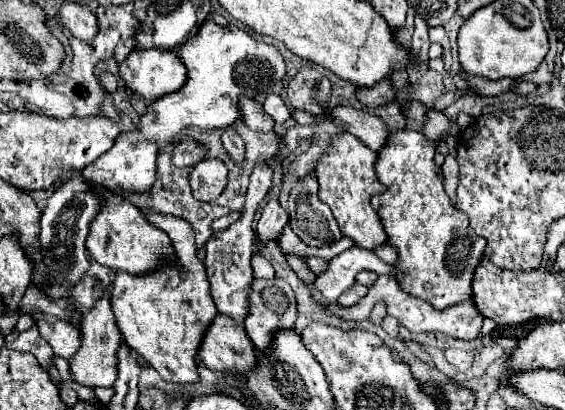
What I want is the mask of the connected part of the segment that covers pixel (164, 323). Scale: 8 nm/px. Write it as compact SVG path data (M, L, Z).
M141 208L141 212L151 224L169 234L177 264L167 264L141 276L115 272L115 280L111 286L111 306L119 330L123 334L123 340L127 340L127 344L139 356L143 356L143 360L151 364L165 382L199 382L195 354L203 332L217 314L217 308L209 294L209 280L203 262L197 258L195 232L191 224L183 218L149 212L145 208Z

